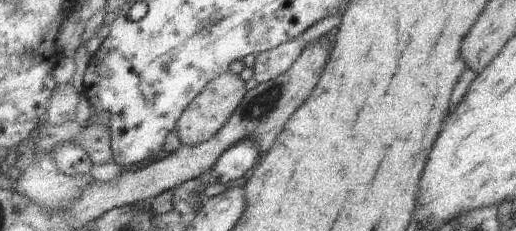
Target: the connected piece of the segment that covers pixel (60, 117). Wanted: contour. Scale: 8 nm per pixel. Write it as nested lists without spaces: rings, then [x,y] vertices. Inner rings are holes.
[[[60,84],[59,89],[52,95],[46,117],[52,126],[62,126],[68,124],[76,118],[76,108],[80,93],[72,84]]]

